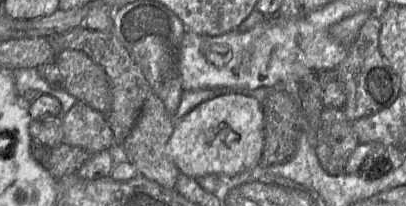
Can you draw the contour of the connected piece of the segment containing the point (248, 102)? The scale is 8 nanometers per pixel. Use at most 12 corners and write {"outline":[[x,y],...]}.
{"outline":[[228,93],[178,121],[180,173],[233,176],[260,164],[263,105]]}

